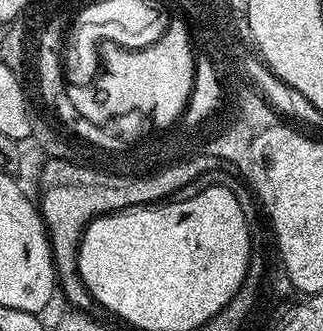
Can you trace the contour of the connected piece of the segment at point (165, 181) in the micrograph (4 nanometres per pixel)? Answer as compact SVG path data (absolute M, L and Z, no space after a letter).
M215 156L196 157L197 163L181 163L181 167L173 167L173 171L165 171L165 175L157 175L157 179L149 179L145 187L135 187L137 191L121 191L109 195L95 195L95 193L75 193L75 189L57 189L49 192L46 201L40 201L39 210L41 222L49 237L49 245L53 248L53 269L57 272L59 291L74 303L76 310L81 313L93 313L98 310L99 304L81 276L79 269L79 253L81 252L81 239L90 223L101 215L112 215L115 211L123 211L131 207L144 207L146 204L156 205L168 200L178 189L195 181L199 173L222 170L223 160Z

